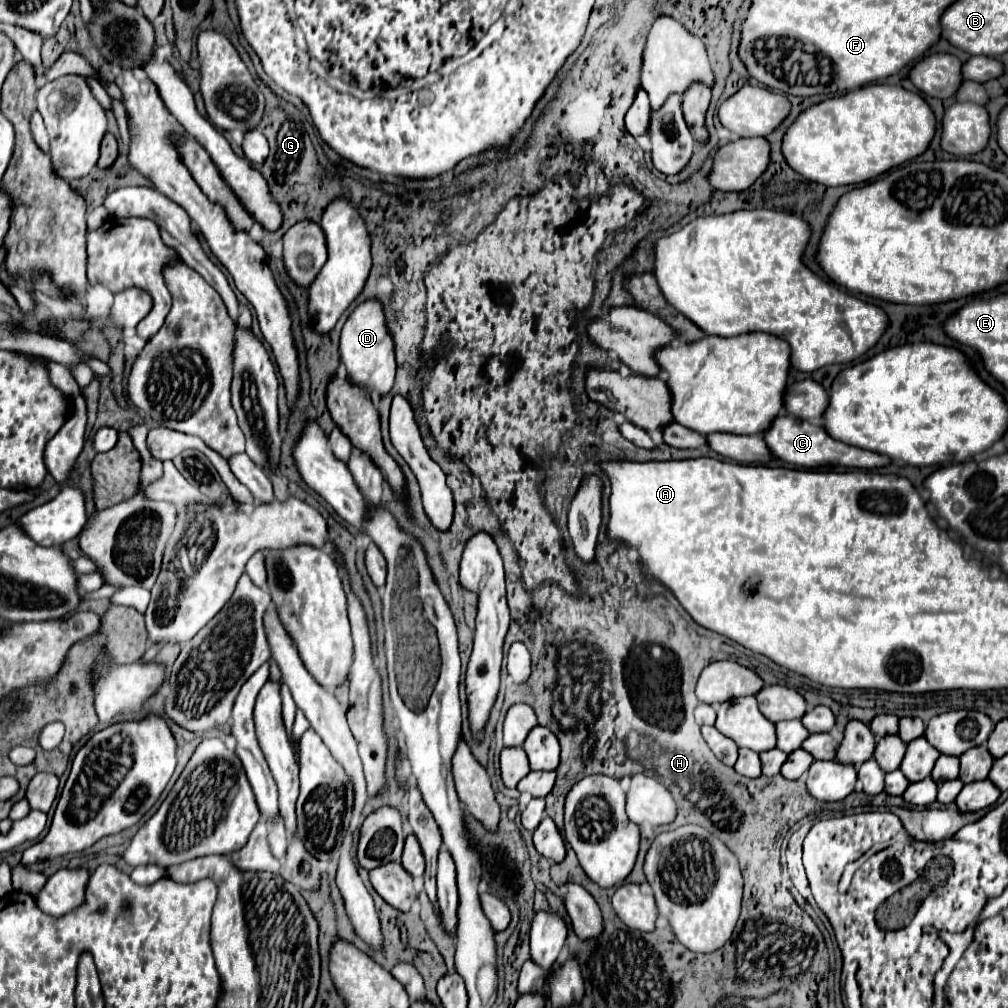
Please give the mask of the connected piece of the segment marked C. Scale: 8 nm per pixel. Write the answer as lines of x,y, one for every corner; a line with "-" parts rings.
782,414
774,420
772,428
764,432
764,440
772,454
776,454
780,460
802,466
802,468
822,468
822,466
844,466
844,468
884,468
890,466
892,460
880,454
874,454
870,450
858,450
856,446
846,446
844,442
834,442
830,434
822,430
822,424
798,420
794,416

